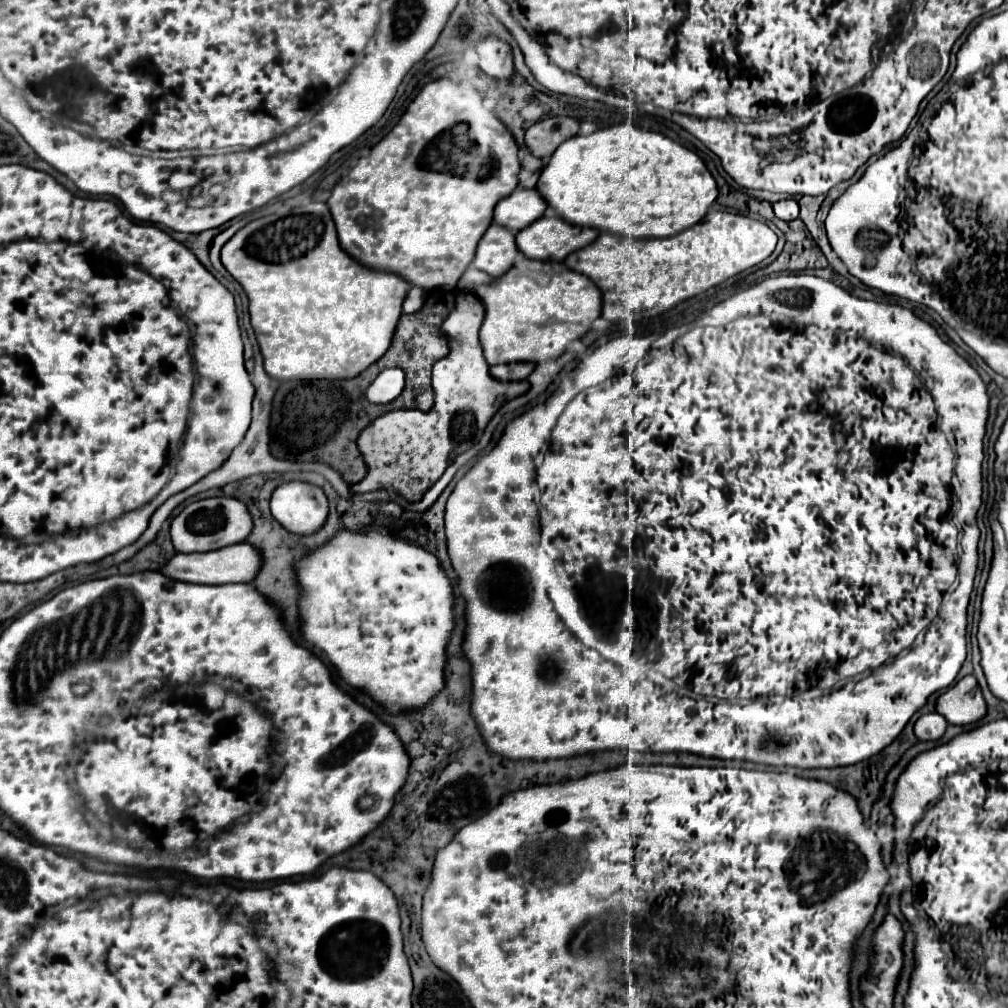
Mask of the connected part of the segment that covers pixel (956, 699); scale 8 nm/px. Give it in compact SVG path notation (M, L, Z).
M975 676L959 680L937 700L937 712L955 726L969 726L987 714L987 702Z

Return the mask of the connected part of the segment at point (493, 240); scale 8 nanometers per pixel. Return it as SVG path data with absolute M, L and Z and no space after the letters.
M491 224L483 238L479 240L473 266L489 274L491 278L497 278L505 274L507 266L513 266L517 252L519 250L515 244L515 234L505 226Z

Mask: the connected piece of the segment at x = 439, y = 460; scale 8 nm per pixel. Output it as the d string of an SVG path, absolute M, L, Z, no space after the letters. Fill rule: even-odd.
M465 292L457 294L455 300L455 308L451 310L451 314L445 318L445 322L441 324L441 332L449 342L449 354L445 358L441 358L439 362L435 362L433 366L433 390L435 390L435 404L429 412L415 412L415 410L393 410L387 412L379 418L375 418L357 438L357 446L361 450L361 454L365 456L367 462L367 476L353 486L353 492L371 492L383 486L393 486L403 498L407 500L419 500L423 496L423 492L427 488L431 488L431 484L437 482L437 478L443 474L443 470L447 468L447 464L463 450L467 450L473 440L479 434L479 426L487 426L487 422L491 420L491 416L511 398L521 396L529 390L529 382L527 380L519 380L519 382L499 382L489 374L489 364L483 358L483 350L479 344L479 328L483 322L483 304L477 296L469 296Z

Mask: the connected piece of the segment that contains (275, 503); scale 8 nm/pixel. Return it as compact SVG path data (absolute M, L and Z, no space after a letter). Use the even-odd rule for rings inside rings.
M283 482L271 494L271 514L289 532L313 534L323 526L327 512L323 490L309 482Z

